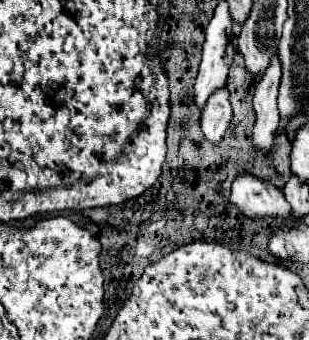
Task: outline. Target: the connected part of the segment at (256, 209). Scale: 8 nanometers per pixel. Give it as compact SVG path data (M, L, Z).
M239 174L231 184L231 202L245 216L281 216L287 218L291 212L283 190L273 182L253 174Z

